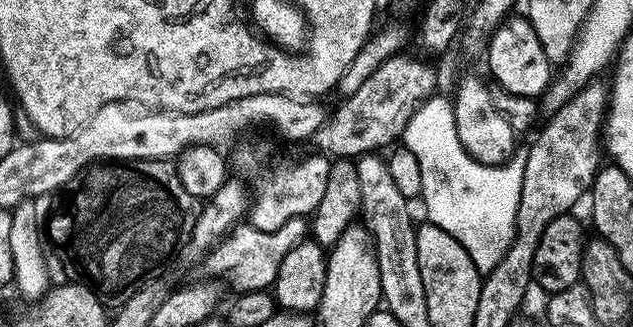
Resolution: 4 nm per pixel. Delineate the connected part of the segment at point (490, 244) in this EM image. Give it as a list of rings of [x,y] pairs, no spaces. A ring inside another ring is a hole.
[[[432,95],[422,101],[405,127],[401,141],[413,155],[417,155],[417,163],[421,163],[421,202],[427,208],[426,220],[430,224],[441,227],[441,231],[449,231],[465,251],[469,251],[469,259],[481,271],[497,267],[509,251],[511,241],[515,237],[515,220],[517,207],[521,199],[521,183],[525,175],[527,154],[516,151],[502,165],[486,165],[470,157],[459,138],[460,126],[457,124],[457,109],[440,95]]]

